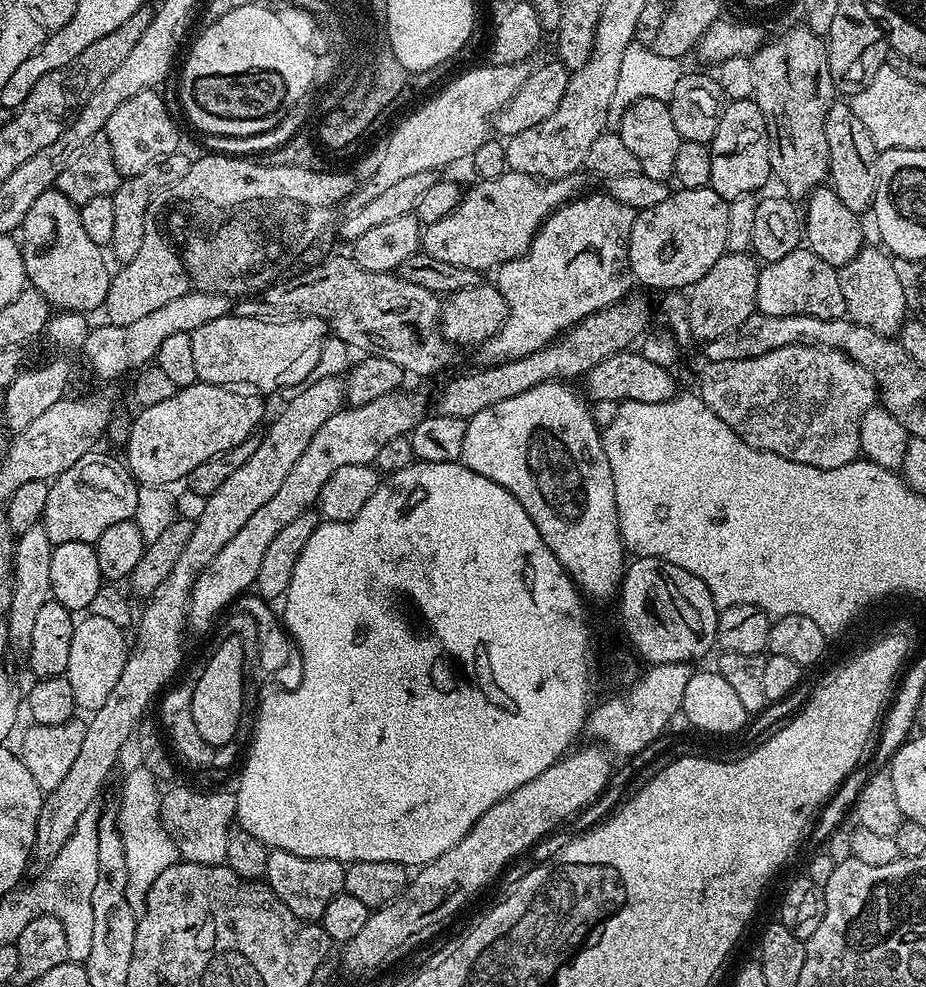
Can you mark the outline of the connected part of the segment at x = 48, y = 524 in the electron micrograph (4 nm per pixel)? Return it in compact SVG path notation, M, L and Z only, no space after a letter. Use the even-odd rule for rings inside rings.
M101 450L87 452L70 470L57 476L48 485L42 523L50 542L86 542L95 545L106 530L117 522L126 522L136 515L138 484L123 463Z

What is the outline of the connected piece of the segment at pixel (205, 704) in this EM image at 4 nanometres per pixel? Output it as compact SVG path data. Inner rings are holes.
M238 638L227 639L213 650L212 657L205 662L200 676L195 677L196 685L194 686L194 702L192 703L194 726L198 726L198 734L202 734L202 738L206 738L206 742L210 742L213 746L231 744L237 739L235 736L236 731L240 728L240 715L244 712L244 667L246 667L244 647Z

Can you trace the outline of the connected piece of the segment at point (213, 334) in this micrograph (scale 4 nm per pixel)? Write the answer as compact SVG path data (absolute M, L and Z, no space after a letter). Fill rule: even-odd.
M229 314L214 318L214 322L206 322L206 326L198 326L198 330L190 335L194 342L197 381L247 386L265 394L279 393L295 384L303 385L312 376L314 366L318 366L318 354L322 354L322 346L330 335L330 329L317 316L298 316L294 320L259 320Z

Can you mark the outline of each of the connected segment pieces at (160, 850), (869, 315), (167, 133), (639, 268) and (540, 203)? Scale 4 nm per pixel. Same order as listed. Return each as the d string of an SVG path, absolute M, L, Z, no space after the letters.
M135 766L124 776L124 786L118 799L118 815L116 825L122 838L122 850L126 850L126 871L128 871L128 901L134 910L144 907L150 886L158 874L170 870L178 862L174 842L166 834L160 821L161 789L150 770L143 766Z
M870 244L861 248L855 258L838 270L839 282L842 296L846 299L847 317L858 325L890 338L899 333L908 311L905 294L899 284L898 274L894 271L893 259L883 249L876 248Z
M156 90L134 94L134 98L130 98L130 102L122 102L122 106L110 114L110 122L106 122L103 132L110 142L114 166L118 166L121 177L141 176L153 167L151 164L174 155L180 144L180 132L160 94Z
M709 186L680 188L673 191L666 202L639 209L628 243L628 265L632 267L635 283L661 290L691 288L726 251L728 206L729 201Z
M504 171L500 177L480 180L472 189L465 191L450 214L439 218L438 222L427 225L422 232L422 250L430 258L451 262L454 266L466 266L478 274L491 273L500 265L518 258L530 246L538 230L546 222L551 212L557 212L569 200L575 200L585 191L583 175L564 176L560 180L539 180L536 176Z

